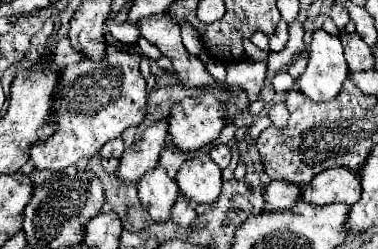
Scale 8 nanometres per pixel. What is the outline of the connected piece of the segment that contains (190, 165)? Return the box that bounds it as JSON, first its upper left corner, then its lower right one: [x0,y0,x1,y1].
[176,154,222,204]

